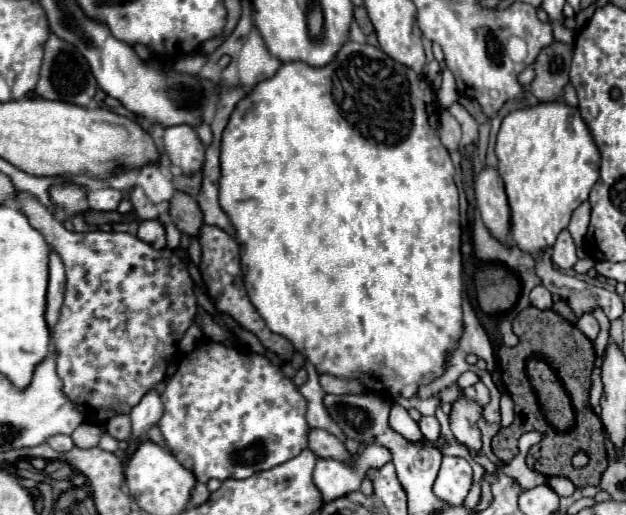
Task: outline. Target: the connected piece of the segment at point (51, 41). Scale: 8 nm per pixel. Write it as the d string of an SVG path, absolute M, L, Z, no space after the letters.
M50 32L50 36L44 44L44 60L42 60L40 80L36 84L36 94L46 100L62 100L62 102L78 104L78 106L88 106L90 100L94 98L96 88L98 88L98 84L90 70L88 60L70 42L62 40Z

